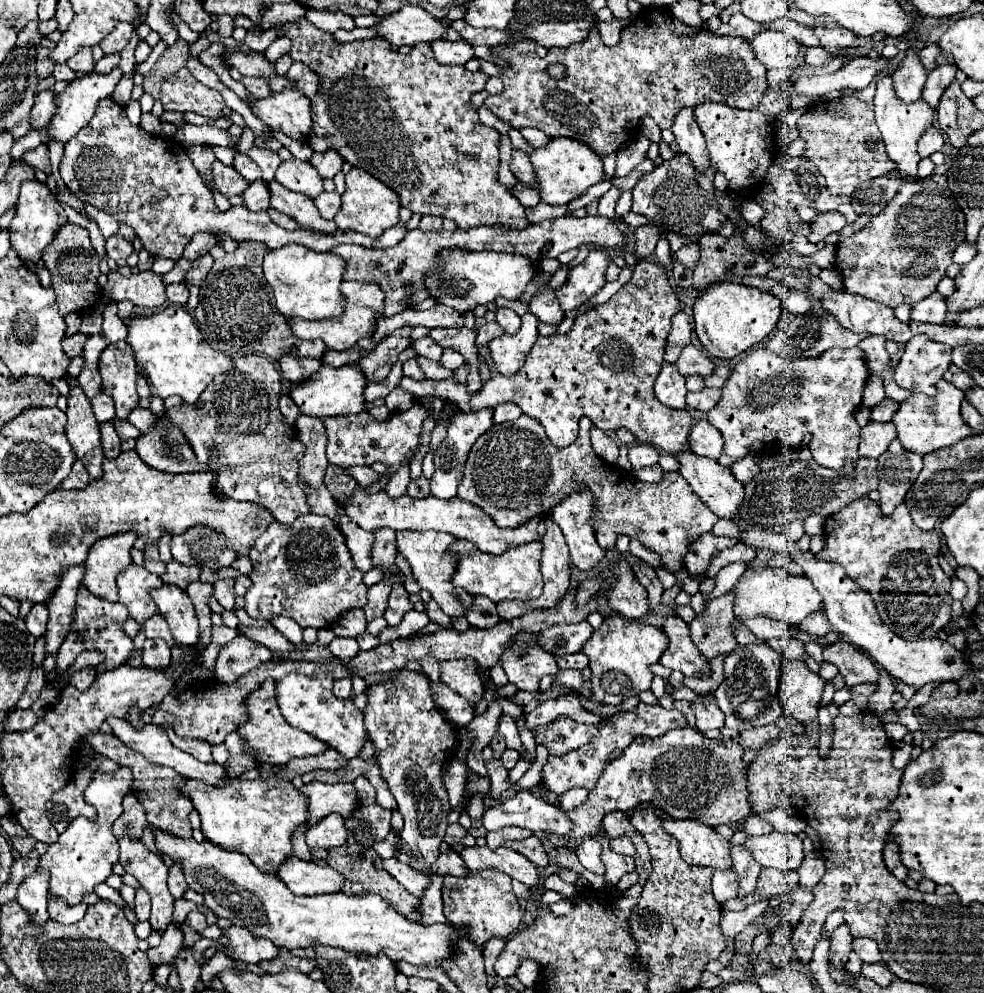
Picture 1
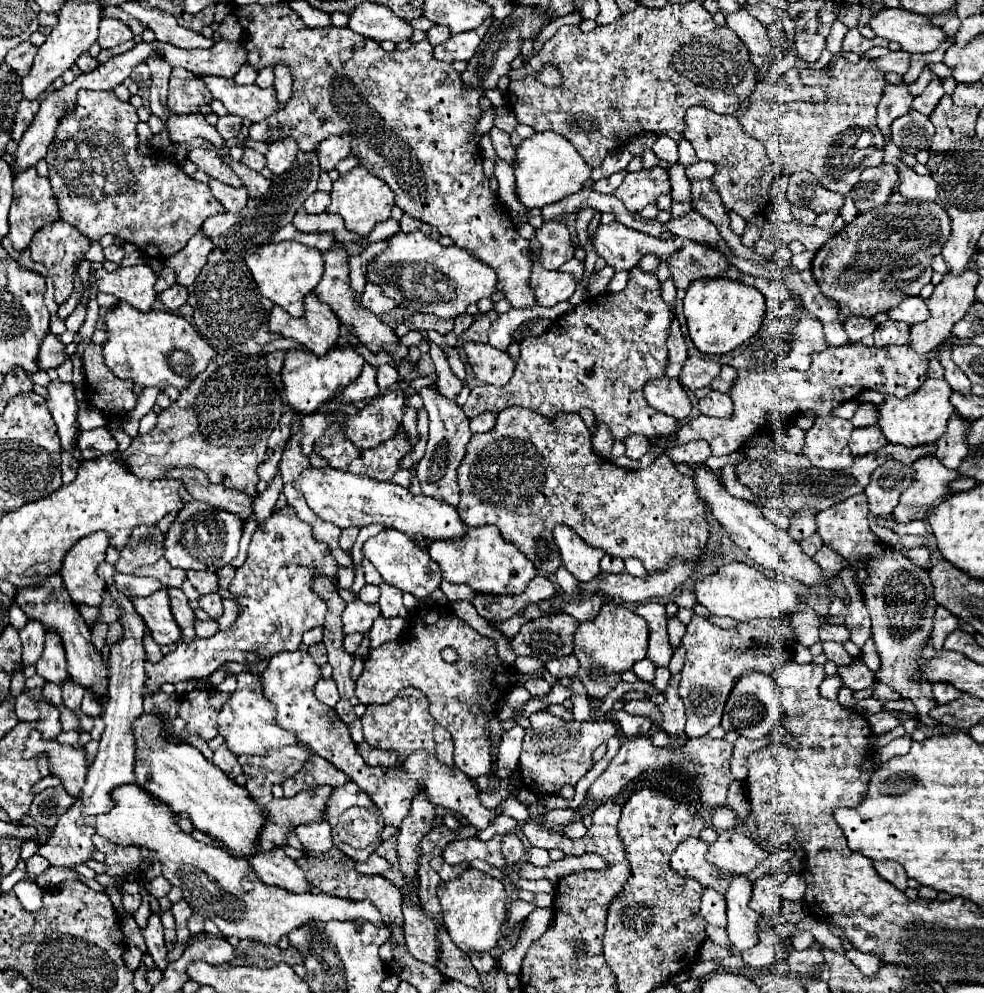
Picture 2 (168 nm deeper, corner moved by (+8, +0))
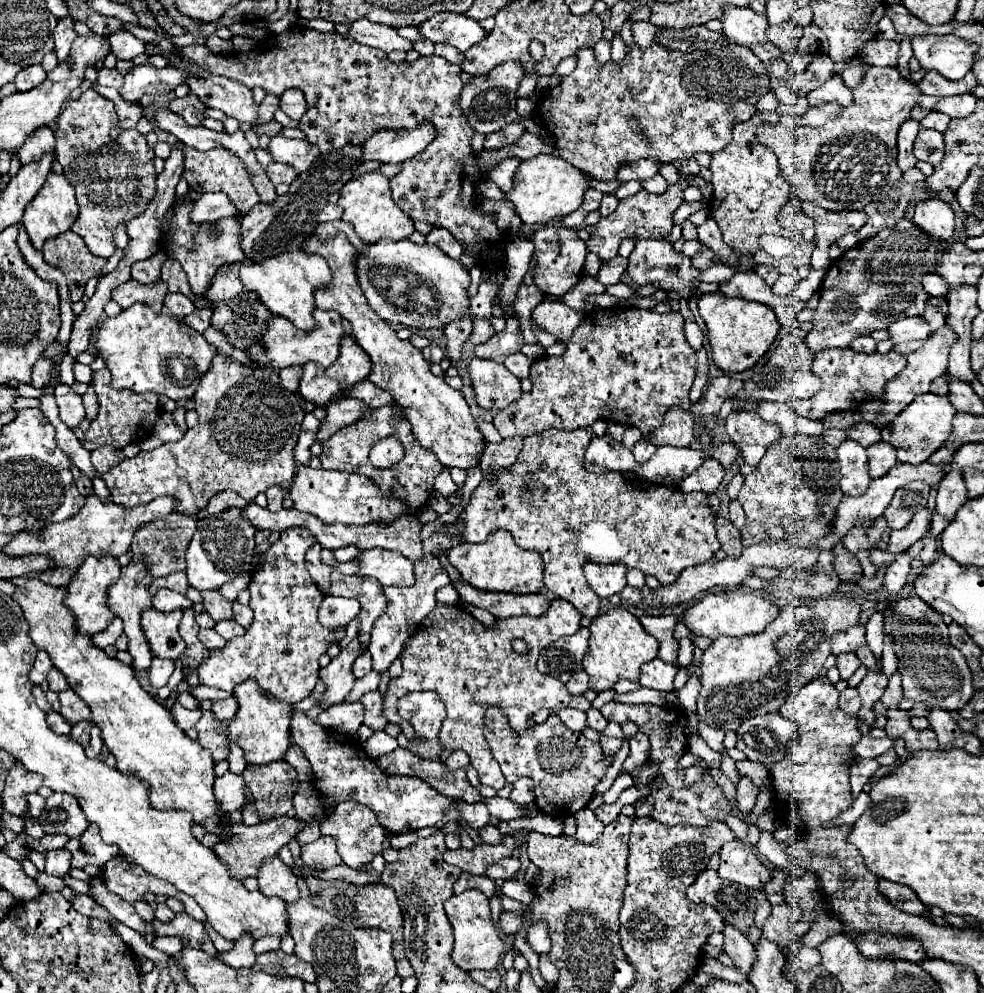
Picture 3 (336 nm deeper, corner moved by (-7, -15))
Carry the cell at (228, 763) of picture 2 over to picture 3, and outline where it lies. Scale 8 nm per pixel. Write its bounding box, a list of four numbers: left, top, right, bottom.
[214,773,246,815]

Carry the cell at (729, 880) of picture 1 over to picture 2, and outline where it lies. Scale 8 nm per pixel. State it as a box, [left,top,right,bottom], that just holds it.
[701,888,727,926]

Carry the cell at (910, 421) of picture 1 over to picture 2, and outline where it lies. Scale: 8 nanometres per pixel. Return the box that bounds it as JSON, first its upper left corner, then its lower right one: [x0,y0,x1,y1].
[879,378,955,448]

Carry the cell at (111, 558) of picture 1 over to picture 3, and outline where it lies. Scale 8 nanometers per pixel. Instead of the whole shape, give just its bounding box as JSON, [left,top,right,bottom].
[64,557,120,635]

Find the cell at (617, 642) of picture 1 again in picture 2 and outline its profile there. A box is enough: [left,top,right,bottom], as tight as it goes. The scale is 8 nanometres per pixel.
[573,602,649,700]

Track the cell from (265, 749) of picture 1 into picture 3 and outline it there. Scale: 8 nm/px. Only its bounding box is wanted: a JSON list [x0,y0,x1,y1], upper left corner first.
[228,679,292,765]

